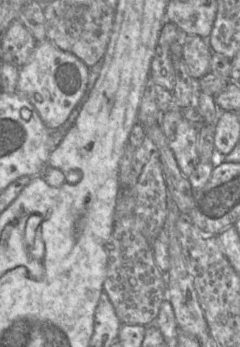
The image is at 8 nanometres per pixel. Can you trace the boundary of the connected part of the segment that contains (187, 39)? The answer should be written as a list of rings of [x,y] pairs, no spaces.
[[[183,35],[177,41],[182,45],[182,59],[192,78],[200,79],[210,72],[210,59],[212,50],[207,42],[197,35]]]

